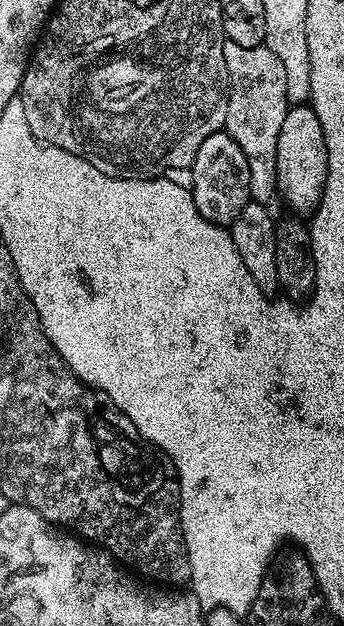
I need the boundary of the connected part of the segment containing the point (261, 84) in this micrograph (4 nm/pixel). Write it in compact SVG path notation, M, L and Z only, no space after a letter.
M225 41L224 59L228 69L228 107L226 108L226 120L224 130L242 148L242 152L248 157L250 164L250 192L251 201L271 203L271 198L277 197L276 181L278 180L278 132L282 132L282 120L286 120L286 112L290 109L290 103L286 96L286 72L282 69L282 60L274 56L267 46L255 46L254 48L242 48L242 44L234 44Z

